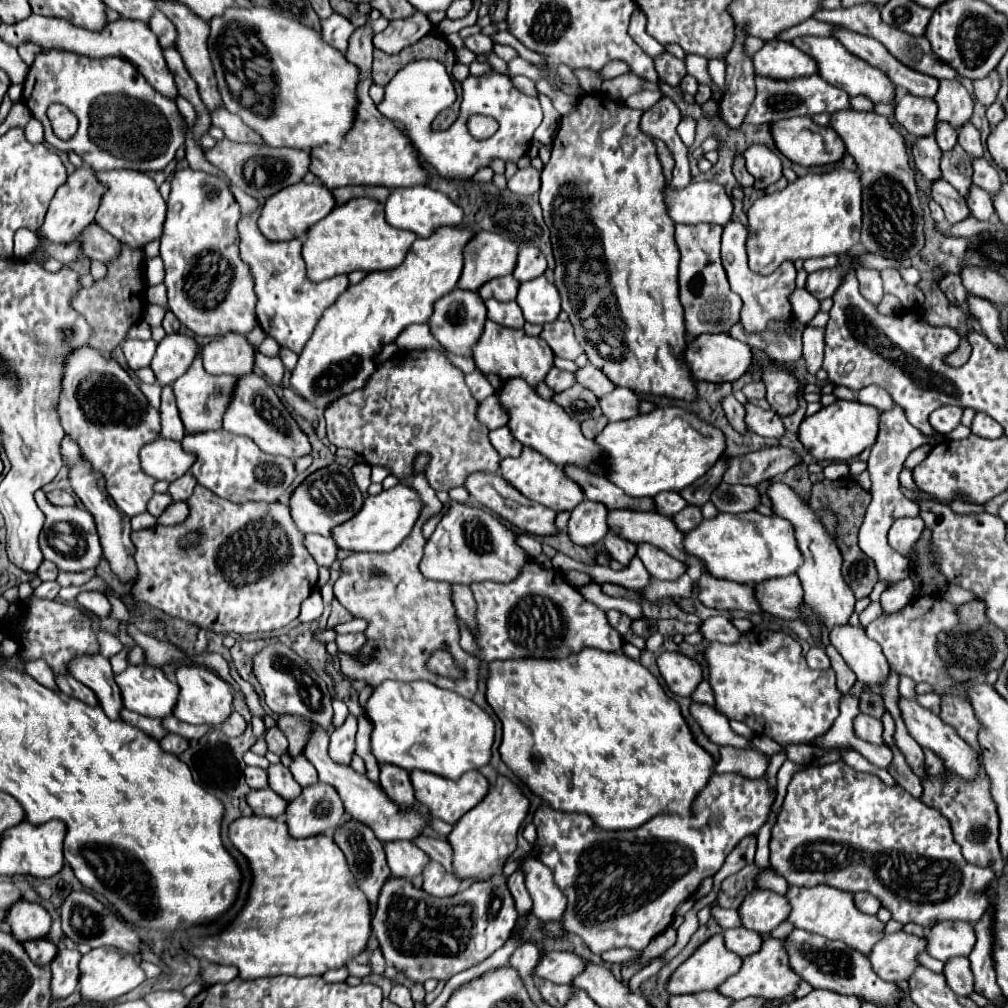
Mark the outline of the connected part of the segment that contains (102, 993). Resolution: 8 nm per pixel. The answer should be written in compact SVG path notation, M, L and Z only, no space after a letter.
M92 949L80 961L80 993L84 999L94 1003L108 1003L114 1001L128 991L136 989L146 979L144 971L140 969L138 961L124 951L118 949Z

